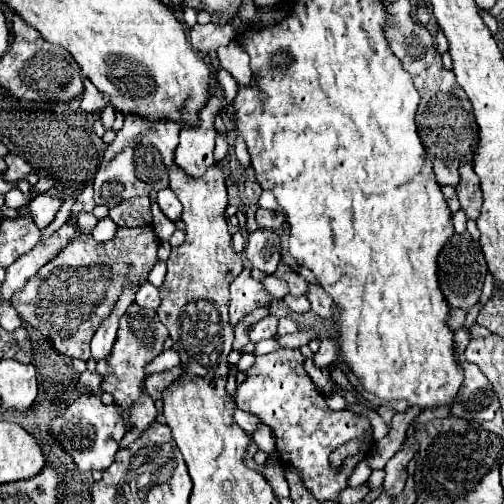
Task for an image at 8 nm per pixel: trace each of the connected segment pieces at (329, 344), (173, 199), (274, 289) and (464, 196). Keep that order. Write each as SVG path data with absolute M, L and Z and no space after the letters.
M324 339L324 341L320 343L318 353L312 357L312 361L314 361L316 367L324 369L324 367L328 367L328 365L332 365L332 363L336 361L336 353L338 353L336 341L334 341L334 339Z
M170 187L164 189L164 191L160 191L158 197L156 197L156 201L158 201L162 213L164 213L168 219L174 221L174 219L178 219L178 217L182 215L182 205L180 205L178 197L174 195L174 191L172 191Z
M268 275L262 283L268 289L268 293L272 295L272 299L284 299L288 295L288 285L286 285L284 279L278 279L274 275Z
M462 165L460 167L460 185L456 187L458 199L460 199L460 209L466 213L468 219L478 219L480 207L482 207L482 191L480 191L480 181L474 175L472 165Z

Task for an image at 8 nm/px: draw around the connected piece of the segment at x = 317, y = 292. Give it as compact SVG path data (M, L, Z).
M308 283L306 297L308 297L314 313L318 313L320 317L330 317L330 313L332 313L332 299L328 297L328 293L320 285Z

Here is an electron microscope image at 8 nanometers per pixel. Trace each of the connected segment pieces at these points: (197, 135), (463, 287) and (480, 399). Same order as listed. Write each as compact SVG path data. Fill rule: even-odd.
M212 89L208 105L200 111L200 129L182 129L180 143L174 153L174 163L190 177L202 177L214 165L214 115L222 109L220 91Z
M454 233L454 237L444 245L438 257L438 275L440 275L440 287L444 291L448 305L468 311L472 305L478 303L484 279L488 275L488 267L486 267L484 255L480 253L478 241L474 241L470 233L462 233L462 235Z
M462 361L460 365L464 367L464 383L450 413L468 421L490 421L500 409L500 401L496 399L488 377L468 361Z

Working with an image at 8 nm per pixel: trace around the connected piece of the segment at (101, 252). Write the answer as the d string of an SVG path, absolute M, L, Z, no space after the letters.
M142 225L142 227L118 227L114 239L96 243L92 241L90 235L82 235L78 239L72 239L48 265L40 269L40 273L32 279L28 279L28 285L16 295L14 307L26 323L36 327L44 337L48 337L60 353L68 357L78 357L88 361L90 357L90 339L92 333L98 329L98 325L112 313L112 307L116 305L118 297L122 295L122 289L130 283L142 285L148 279L150 269L158 261L158 239L152 229L152 225Z

